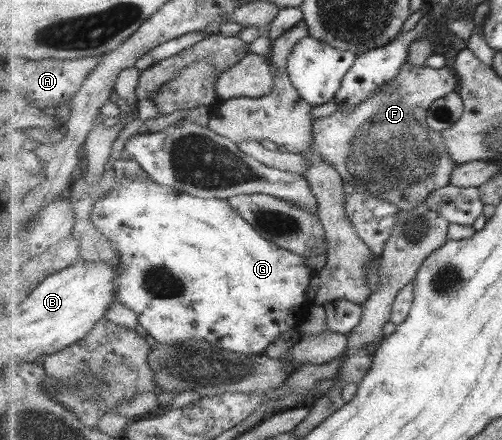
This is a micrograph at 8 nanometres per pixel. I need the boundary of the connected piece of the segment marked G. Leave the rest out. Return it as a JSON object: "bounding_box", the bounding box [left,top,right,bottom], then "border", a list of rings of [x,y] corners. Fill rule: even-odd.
{"bounding_box":[94,178,319,354],"border":[[[128,178],[98,202],[94,208],[94,225],[112,241],[112,245],[120,253],[120,259],[117,261],[122,264],[120,264],[120,276],[116,280],[117,302],[124,303],[129,309],[135,310],[140,317],[143,332],[165,345],[181,345],[190,339],[204,339],[217,347],[237,353],[266,354],[266,349],[280,336],[297,336],[300,323],[308,317],[308,313],[314,306],[309,299],[310,288],[312,288],[312,280],[318,276],[319,272],[311,269],[305,256],[284,249],[270,238],[264,237],[229,199],[194,196],[172,186],[162,185],[150,178]]]}

